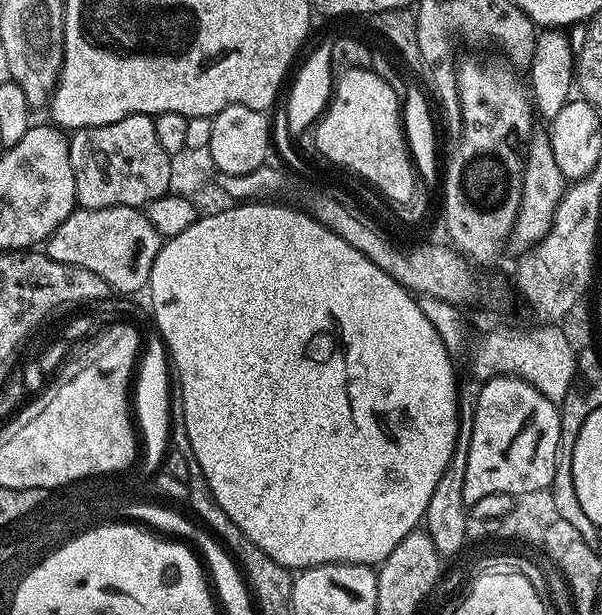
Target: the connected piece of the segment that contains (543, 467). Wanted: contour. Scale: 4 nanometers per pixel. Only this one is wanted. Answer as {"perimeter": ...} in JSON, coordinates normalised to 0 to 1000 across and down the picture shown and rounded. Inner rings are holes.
{"perimeter":[[[819,611],[797,628],[794,663],[787,676],[787,696],[781,715],[781,735],[774,748],[774,793],[771,815],[782,820],[816,803],[884,802],[910,797],[920,780],[929,735],[930,670],[925,655],[914,652],[880,623],[859,611]]]}

